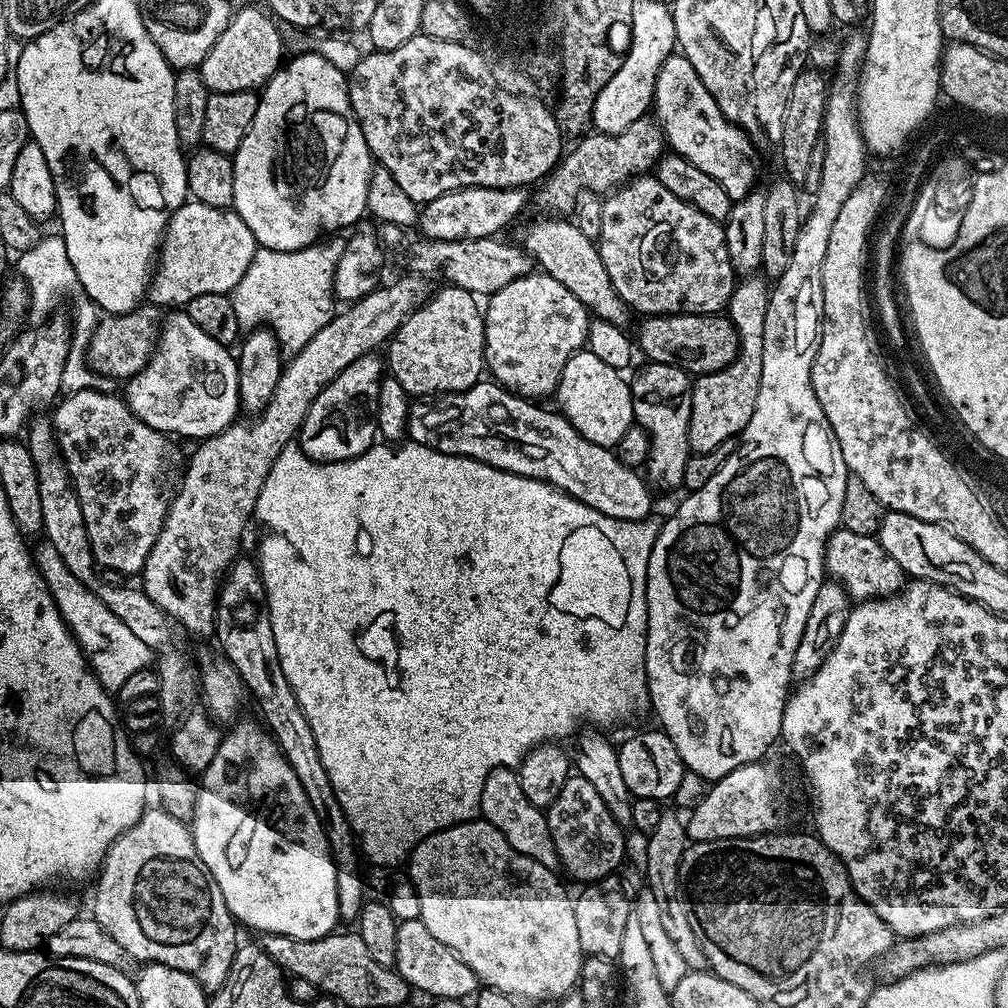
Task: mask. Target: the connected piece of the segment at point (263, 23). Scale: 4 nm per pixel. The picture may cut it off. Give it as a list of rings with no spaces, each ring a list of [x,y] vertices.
[[[237,7],[232,21],[222,34],[218,34],[218,42],[214,42],[210,54],[206,54],[200,63],[198,71],[209,93],[260,90],[274,73],[280,71],[286,40],[282,32],[280,36],[281,25],[263,7],[260,8]]]

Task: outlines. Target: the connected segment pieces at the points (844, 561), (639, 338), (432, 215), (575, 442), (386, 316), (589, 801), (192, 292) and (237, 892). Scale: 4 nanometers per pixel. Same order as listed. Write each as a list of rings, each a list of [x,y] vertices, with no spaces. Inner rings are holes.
[[[839,527],[828,538],[824,551],[824,567],[833,581],[839,582],[847,590],[853,601],[874,600],[881,596],[893,596],[906,583],[906,574],[886,550],[882,550],[876,536],[854,534]]]
[[[683,312],[673,316],[644,316],[641,321],[640,329],[634,332],[634,344],[644,351],[643,359],[654,364],[673,364],[693,377],[730,366],[740,349],[736,327],[724,314],[699,316]]]
[[[463,188],[454,190],[450,194],[442,194],[442,198],[434,198],[428,204],[423,205],[418,212],[418,228],[423,235],[430,240],[473,240],[474,238],[486,238],[496,236],[500,231],[523,210],[528,200],[530,202],[529,189],[523,188]]]
[[[481,379],[480,383],[470,386],[461,392],[445,392],[443,396],[433,396],[431,398],[420,398],[409,407],[408,410],[408,430],[406,433],[407,439],[413,444],[421,444],[430,450],[438,450],[442,454],[454,454],[462,458],[474,458],[478,462],[482,462],[486,466],[494,466],[503,472],[510,474],[518,474],[526,478],[534,478],[541,480],[547,484],[553,484],[559,492],[564,493],[565,496],[572,496],[578,502],[582,502],[586,506],[590,506],[594,510],[598,510],[602,514],[606,514],[610,518],[618,518],[619,520],[646,520],[653,515],[652,512],[652,496],[649,485],[646,483],[645,477],[640,476],[635,467],[631,464],[625,464],[621,457],[617,456],[615,451],[610,448],[603,448],[594,442],[590,442],[586,438],[582,438],[578,434],[578,430],[574,430],[574,426],[570,426],[570,422],[559,412],[553,410],[551,412],[548,408],[539,408],[539,403],[533,402],[531,399],[518,396],[514,392],[508,391],[500,384],[493,382],[491,379]]]
[[[404,274],[401,280],[396,280],[385,288],[384,285],[378,286],[370,294],[345,307],[348,308],[345,312],[337,311],[332,320],[326,322],[326,326],[322,326],[322,330],[318,330],[318,334],[314,334],[314,338],[310,338],[310,342],[306,342],[306,346],[302,346],[302,350],[298,350],[298,354],[285,363],[270,402],[264,407],[263,413],[253,419],[256,420],[253,424],[231,424],[226,430],[214,434],[208,440],[199,441],[193,447],[196,449],[189,460],[187,457],[186,467],[182,472],[184,481],[181,484],[179,481],[175,489],[164,525],[146,558],[142,573],[144,593],[179,627],[181,624],[186,631],[193,632],[196,636],[213,635],[220,581],[224,579],[232,561],[237,559],[240,535],[243,534],[248,520],[250,524],[253,519],[258,498],[264,493],[266,474],[270,474],[270,466],[274,466],[274,458],[278,458],[280,451],[297,439],[314,398],[322,394],[324,387],[334,382],[334,378],[338,378],[338,374],[342,374],[346,366],[350,366],[358,358],[375,353],[379,344],[380,347],[387,345],[392,335],[402,326],[402,322],[406,322],[410,314],[417,312],[427,302],[434,291],[433,285],[428,284],[431,284],[429,277]]]
[[[578,774],[571,775],[559,791],[558,798],[546,810],[551,837],[559,854],[559,865],[579,883],[607,879],[620,864],[624,850],[623,827],[606,808],[598,790]]]
[[[191,198],[185,200],[184,205],[174,210],[170,222],[164,228],[164,239],[160,242],[152,281],[148,284],[147,303],[157,305],[164,310],[176,310],[181,306],[187,306],[201,294],[222,294],[223,292],[230,294],[234,286],[242,282],[242,274],[246,274],[257,247],[250,226],[246,226],[246,222],[242,222],[242,218],[234,210],[206,206]]]
[[[243,720],[223,733],[218,754],[214,754],[214,762],[210,762],[198,784],[190,821],[198,858],[202,858],[206,870],[218,882],[218,890],[222,890],[222,898],[226,898],[237,925],[245,924],[256,934],[282,934],[303,940],[330,936],[337,931],[341,919],[336,863],[322,822],[314,806],[310,806],[298,774],[290,770],[290,762],[286,762],[275,740],[259,723]]]

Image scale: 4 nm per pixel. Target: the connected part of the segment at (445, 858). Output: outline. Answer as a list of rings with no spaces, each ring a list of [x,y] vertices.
[[[483,818],[468,820],[465,824],[455,824],[449,828],[443,828],[433,836],[427,836],[422,843],[416,845],[416,849],[406,861],[406,867],[408,867],[406,875],[416,888],[418,902],[421,903],[420,921],[424,923],[426,930],[430,930],[430,934],[434,934],[434,938],[438,938],[438,942],[442,942],[442,946],[450,946],[450,950],[454,950],[454,954],[462,958],[462,962],[466,962],[470,970],[474,970],[477,981],[484,988],[504,992],[520,1002],[523,1000],[555,1002],[579,985],[580,968],[584,965],[586,957],[578,942],[578,925],[574,918],[573,897],[571,895],[568,897],[567,890],[560,885],[559,878],[555,876],[557,873],[553,869],[542,866],[542,862],[534,862],[534,858],[526,858],[526,854],[518,854],[518,850],[514,850],[514,846],[510,846],[510,842],[506,842],[506,838],[502,838],[499,830],[487,820]]]

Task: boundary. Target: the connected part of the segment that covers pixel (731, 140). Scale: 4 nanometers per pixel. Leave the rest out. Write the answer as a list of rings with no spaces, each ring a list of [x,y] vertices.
[[[683,54],[669,56],[667,62],[662,66],[656,79],[652,103],[654,119],[659,124],[660,131],[664,133],[667,147],[675,155],[694,162],[694,166],[698,166],[698,170],[710,174],[710,178],[714,178],[714,182],[718,182],[718,186],[722,186],[722,190],[726,190],[726,194],[734,202],[746,198],[754,191],[755,184],[752,183],[756,180],[757,145],[753,144],[751,138],[739,126],[731,124],[722,114],[722,110],[718,110],[718,102],[714,102],[710,90],[706,90],[706,86],[702,86],[702,78],[698,78],[694,66],[690,66],[690,62]]]

